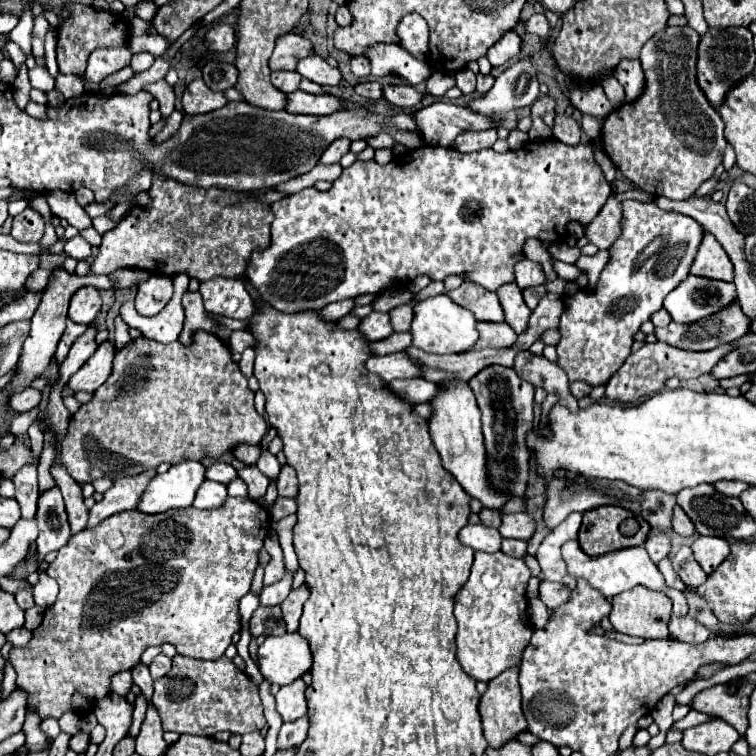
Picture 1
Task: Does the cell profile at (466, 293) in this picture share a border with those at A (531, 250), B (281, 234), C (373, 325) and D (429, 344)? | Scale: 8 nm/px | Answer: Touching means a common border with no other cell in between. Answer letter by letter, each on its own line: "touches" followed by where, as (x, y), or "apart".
A: apart
B: touches (480, 285)
C: apart
D: touches (464, 307)

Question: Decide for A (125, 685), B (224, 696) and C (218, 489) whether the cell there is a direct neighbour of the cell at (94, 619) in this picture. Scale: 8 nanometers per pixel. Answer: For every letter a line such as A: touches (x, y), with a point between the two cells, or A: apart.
A: touches (114, 675)
B: touches (200, 658)
C: touches (210, 508)

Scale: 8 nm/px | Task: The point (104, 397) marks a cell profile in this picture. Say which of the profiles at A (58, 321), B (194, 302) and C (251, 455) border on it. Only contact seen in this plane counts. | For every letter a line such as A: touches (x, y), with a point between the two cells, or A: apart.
A: apart
B: touches (204, 331)
C: touches (243, 444)

